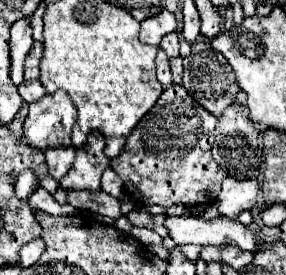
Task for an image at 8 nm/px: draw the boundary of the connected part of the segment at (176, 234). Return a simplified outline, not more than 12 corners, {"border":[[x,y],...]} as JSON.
{"border":[[220,216],[166,218],[176,244],[256,248],[256,234],[240,220]]}

